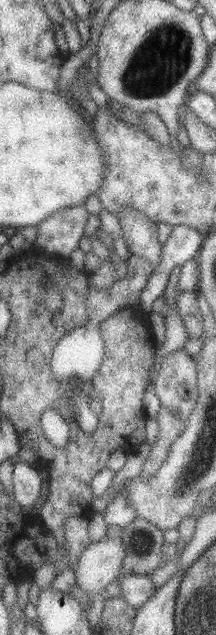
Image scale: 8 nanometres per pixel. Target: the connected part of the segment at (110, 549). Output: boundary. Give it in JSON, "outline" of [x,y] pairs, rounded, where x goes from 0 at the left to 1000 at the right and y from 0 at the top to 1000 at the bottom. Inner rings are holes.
{"outline":[[[505,847],[417,854],[347,887],[343,920],[394,935],[477,934],[528,915],[579,877],[560,847]]]}

